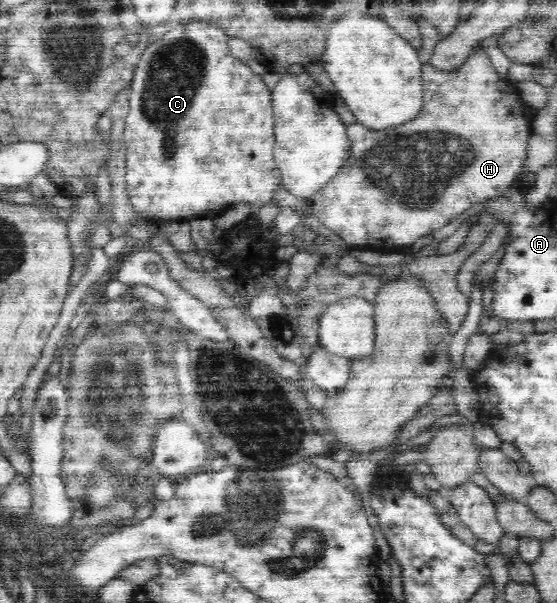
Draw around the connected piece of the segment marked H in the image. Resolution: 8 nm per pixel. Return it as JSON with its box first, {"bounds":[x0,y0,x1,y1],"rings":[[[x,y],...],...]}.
{"bounds":[308,47,535,251],"rings":[[[475,47],[466,58],[466,62],[458,70],[452,72],[436,70],[430,64],[423,65],[421,78],[424,84],[424,99],[421,111],[412,120],[384,130],[370,129],[358,122],[347,125],[347,139],[349,140],[350,149],[345,163],[339,173],[322,190],[318,190],[316,194],[313,194],[308,199],[311,214],[318,218],[322,225],[333,233],[333,236],[338,236],[339,240],[344,241],[346,245],[350,245],[353,248],[368,246],[368,248],[372,248],[372,251],[382,251],[388,250],[390,244],[392,246],[412,245],[420,238],[432,235],[434,231],[438,231],[450,224],[460,214],[470,210],[474,204],[478,204],[478,202],[484,203],[490,198],[502,196],[509,187],[513,186],[513,181],[521,172],[520,168],[526,158],[527,146],[531,137],[530,123],[535,111],[521,102],[511,83],[498,77],[498,73],[496,73],[496,69],[494,69],[494,65],[492,65],[490,57],[488,57],[488,53],[483,47]]]}

